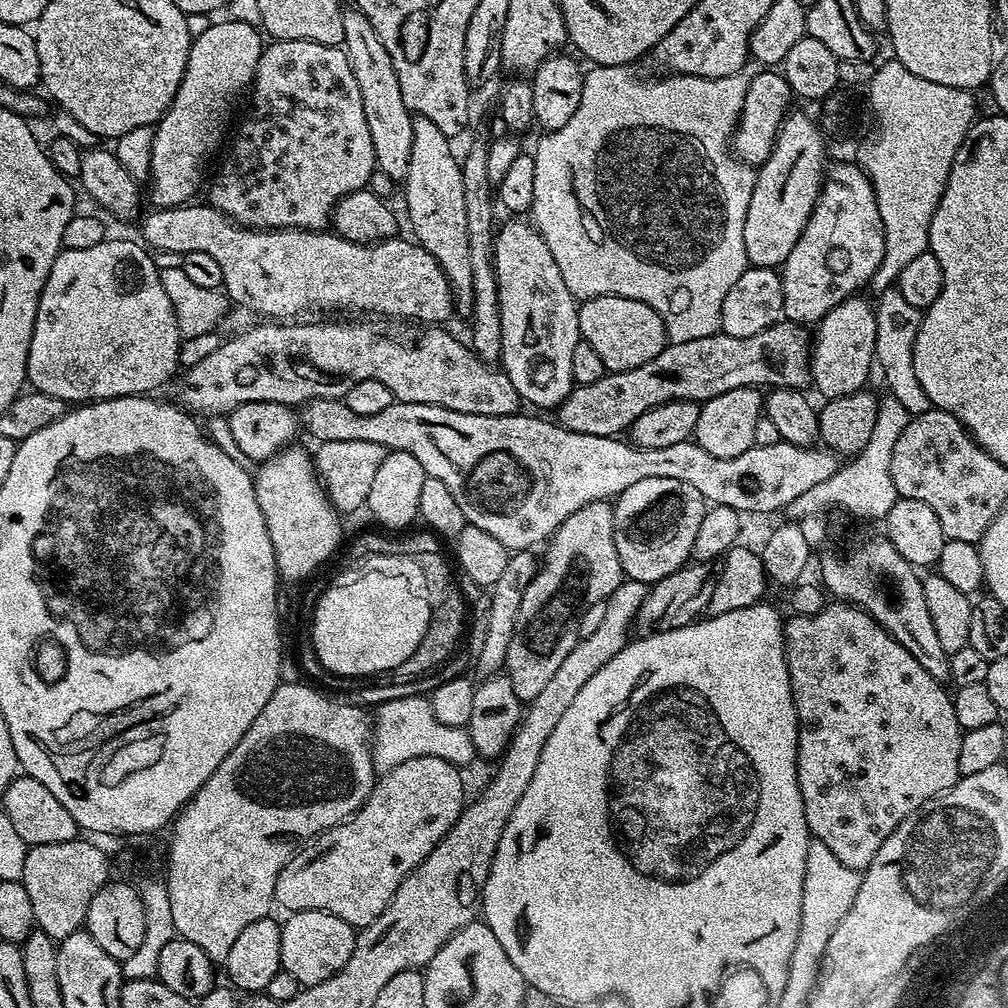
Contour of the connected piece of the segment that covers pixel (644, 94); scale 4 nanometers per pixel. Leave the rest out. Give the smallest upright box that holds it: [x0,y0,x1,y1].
[530,62,762,343]

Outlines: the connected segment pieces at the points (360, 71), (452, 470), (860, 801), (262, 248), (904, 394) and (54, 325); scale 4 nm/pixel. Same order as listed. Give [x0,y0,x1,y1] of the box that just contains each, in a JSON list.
[[342,8,414,182],[298,399,842,550],[784,602,962,870],[139,202,454,326],[874,286,932,417],[26,238,182,402]]

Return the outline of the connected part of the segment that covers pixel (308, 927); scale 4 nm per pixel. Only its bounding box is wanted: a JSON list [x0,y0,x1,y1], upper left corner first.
[280,910,357,986]

